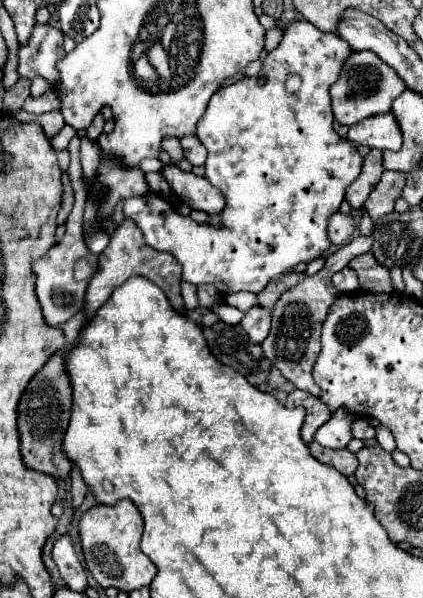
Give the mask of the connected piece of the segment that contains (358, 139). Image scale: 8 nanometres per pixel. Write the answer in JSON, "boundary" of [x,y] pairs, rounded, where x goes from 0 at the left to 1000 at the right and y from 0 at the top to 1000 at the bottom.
{"boundary":[[[898,191],[865,197],[823,217],[823,234],[837,241],[856,241],[894,251],[946,251],[950,224],[927,191]]]}

